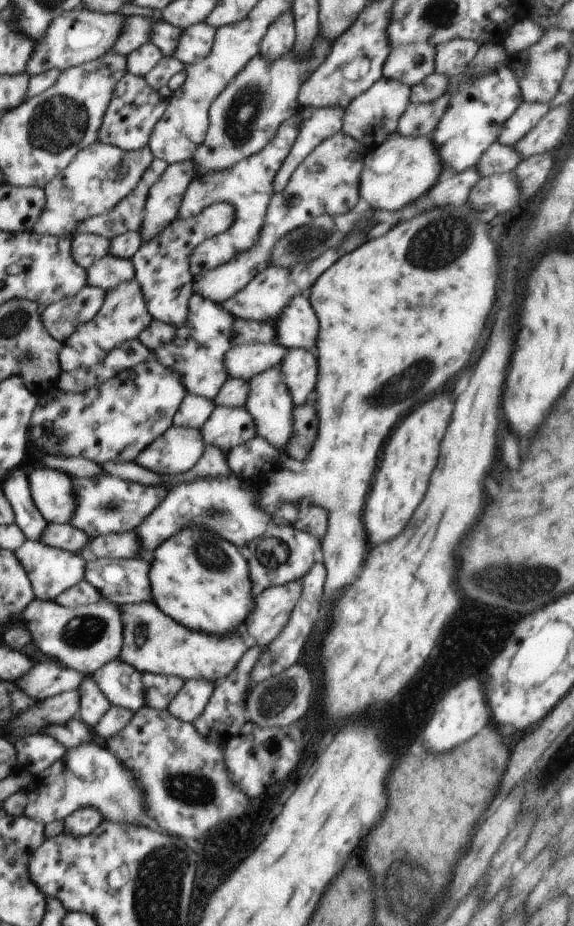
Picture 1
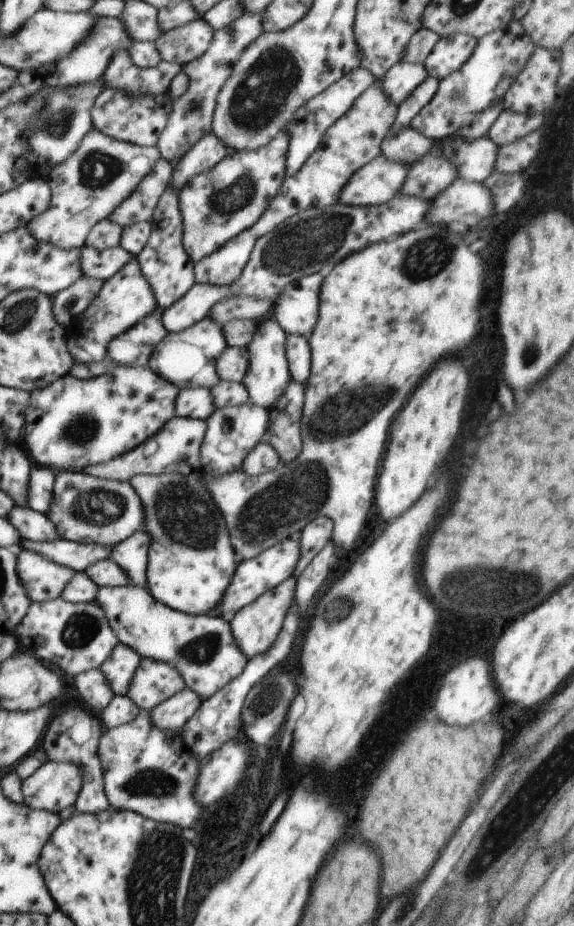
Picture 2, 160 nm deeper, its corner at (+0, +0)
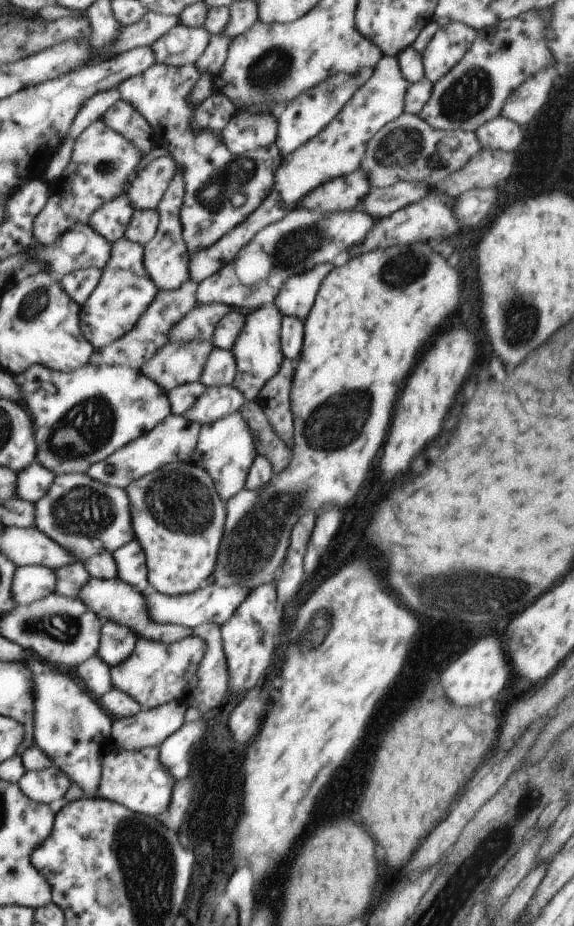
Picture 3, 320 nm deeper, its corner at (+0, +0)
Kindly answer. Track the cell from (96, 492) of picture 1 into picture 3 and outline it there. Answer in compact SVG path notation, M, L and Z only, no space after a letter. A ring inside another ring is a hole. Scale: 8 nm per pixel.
M86 473L56 475L46 494L42 495L42 498L39 498L33 505L34 526L63 549L68 550L78 561L100 553L113 553L134 538L130 518L130 501L125 489L95 481Z

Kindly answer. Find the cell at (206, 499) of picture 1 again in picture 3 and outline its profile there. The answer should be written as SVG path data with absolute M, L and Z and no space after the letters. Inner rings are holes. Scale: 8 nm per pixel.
M136 539L115 550L113 557L117 568L117 577L133 586L138 592L145 593L150 590L147 581L147 566L143 556L142 547Z

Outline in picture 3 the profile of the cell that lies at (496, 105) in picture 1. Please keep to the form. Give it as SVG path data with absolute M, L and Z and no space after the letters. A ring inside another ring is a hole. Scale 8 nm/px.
M400 181L395 184L396 188L373 188L364 198L362 198L361 211L368 213L373 219L379 219L388 214L394 214L412 202L422 200L424 196L432 192L432 188L426 183L416 185Z

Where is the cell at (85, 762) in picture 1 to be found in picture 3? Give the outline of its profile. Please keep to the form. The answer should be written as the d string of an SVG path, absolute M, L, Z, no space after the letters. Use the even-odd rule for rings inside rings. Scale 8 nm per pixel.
M54 766L38 772L26 771L18 782L20 790L28 798L47 805L65 796L71 784L69 776Z

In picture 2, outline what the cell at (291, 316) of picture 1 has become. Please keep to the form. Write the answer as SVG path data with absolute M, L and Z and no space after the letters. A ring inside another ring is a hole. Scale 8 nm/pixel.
M320 273L311 274L285 286L274 300L274 318L286 334L302 335L308 339L318 320L318 294L320 294L322 276Z

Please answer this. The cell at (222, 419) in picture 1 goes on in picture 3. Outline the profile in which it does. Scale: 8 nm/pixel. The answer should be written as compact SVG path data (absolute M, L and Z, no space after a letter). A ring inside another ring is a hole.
M236 411L223 419L201 426L197 445L190 462L206 470L213 480L213 485L219 497L226 502L244 489L246 477L257 456L248 423Z

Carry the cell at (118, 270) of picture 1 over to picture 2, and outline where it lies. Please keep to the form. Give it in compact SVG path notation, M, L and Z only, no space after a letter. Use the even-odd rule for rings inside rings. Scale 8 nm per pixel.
M83 245L80 247L80 252L82 252L80 267L83 275L102 280L103 283L134 257L119 245L108 250L96 250L92 246Z

